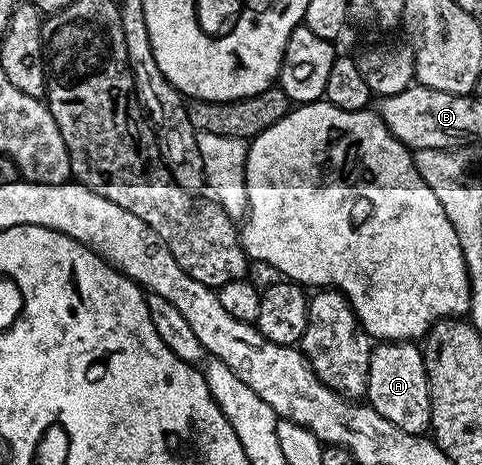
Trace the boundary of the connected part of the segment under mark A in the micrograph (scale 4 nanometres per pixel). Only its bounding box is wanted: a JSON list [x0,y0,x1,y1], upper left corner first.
[367,341,430,435]

